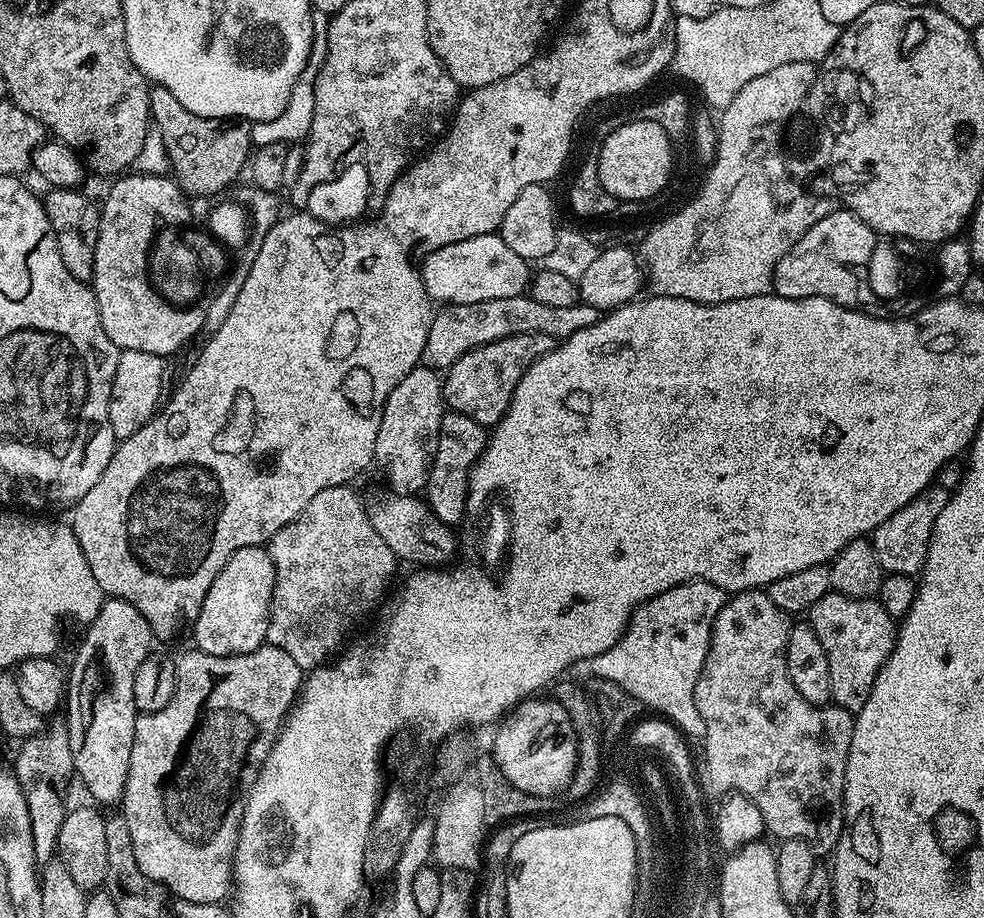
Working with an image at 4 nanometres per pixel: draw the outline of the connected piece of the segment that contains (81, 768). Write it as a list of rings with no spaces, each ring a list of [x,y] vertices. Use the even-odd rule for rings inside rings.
[[[115,598],[105,599],[98,614],[92,617],[85,628],[88,629],[85,630],[84,637],[76,648],[76,657],[72,660],[72,672],[70,668],[66,676],[66,723],[73,752],[73,766],[78,780],[80,778],[85,790],[97,800],[93,800],[97,805],[119,805],[124,798],[130,750],[134,746],[134,726],[138,715],[134,706],[134,674],[153,651],[154,637],[146,618],[142,618],[139,610],[130,606],[130,602]]]

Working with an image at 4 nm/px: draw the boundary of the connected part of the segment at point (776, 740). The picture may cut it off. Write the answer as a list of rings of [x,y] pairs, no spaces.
[[[749,588],[746,592],[738,592],[729,595],[725,599],[722,610],[712,623],[712,641],[706,654],[706,662],[700,671],[700,677],[694,690],[694,702],[698,710],[706,710],[706,716],[714,728],[722,728],[722,734],[726,738],[726,786],[734,786],[734,794],[745,796],[758,806],[762,813],[762,820],[770,837],[776,836],[781,840],[806,840],[813,848],[821,853],[831,853],[835,849],[840,835],[844,829],[844,787],[846,786],[846,762],[850,754],[850,738],[854,734],[854,716],[844,708],[835,706],[821,706],[806,702],[798,690],[794,690],[794,682],[790,682],[790,674],[786,670],[786,642],[788,641],[788,629],[790,627],[789,613],[778,610],[774,602],[770,602],[767,591],[759,588]]]

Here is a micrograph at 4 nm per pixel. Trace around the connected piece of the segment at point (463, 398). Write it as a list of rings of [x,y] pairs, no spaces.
[[[523,332],[483,344],[462,354],[462,358],[458,358],[446,369],[446,375],[443,377],[445,405],[453,412],[466,414],[466,418],[474,418],[474,422],[479,424],[496,425],[506,414],[514,390],[526,370],[538,358],[552,352],[557,343],[550,334]]]

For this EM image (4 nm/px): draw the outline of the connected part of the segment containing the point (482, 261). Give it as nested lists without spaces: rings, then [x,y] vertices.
[[[496,232],[466,238],[450,246],[442,246],[423,257],[419,265],[424,289],[433,301],[445,304],[490,302],[490,298],[514,298],[527,293],[530,283],[529,261],[523,260],[506,246]]]

